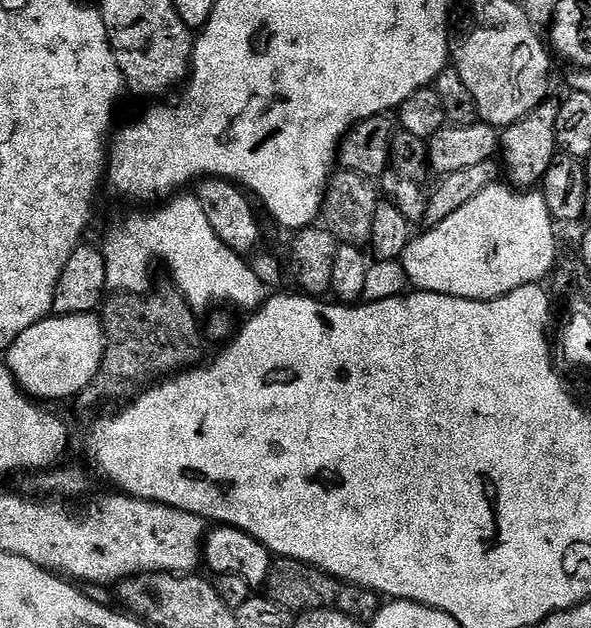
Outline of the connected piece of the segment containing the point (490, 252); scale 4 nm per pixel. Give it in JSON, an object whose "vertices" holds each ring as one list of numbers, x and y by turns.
{"vertices":[[504,185,488,186,479,192,479,196,475,196,475,200,467,200,467,204,451,212,447,220,426,229,422,238,421,235,414,237,409,243,403,255,403,263,408,281,418,291,486,302,515,292,515,288,520,286,540,283,545,280,541,278,548,276,549,269,558,265,557,234,553,231,555,223,549,214,545,197,540,192,518,192]]}

